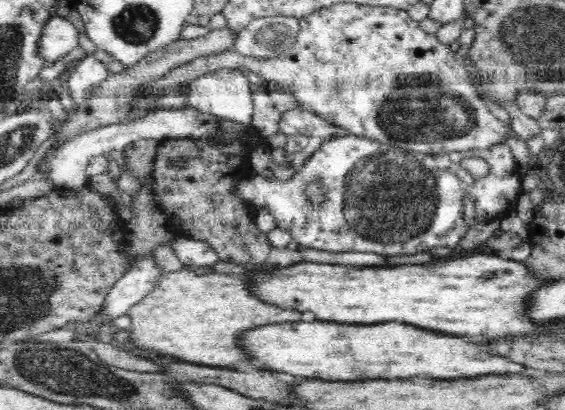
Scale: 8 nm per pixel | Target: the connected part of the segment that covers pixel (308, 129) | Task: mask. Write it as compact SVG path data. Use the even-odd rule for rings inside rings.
M299 107L285 111L281 121L279 121L279 130L287 136L304 135L311 137L311 135L319 135L323 141L331 135L337 135L339 128L339 126L327 122L312 111L303 110Z

